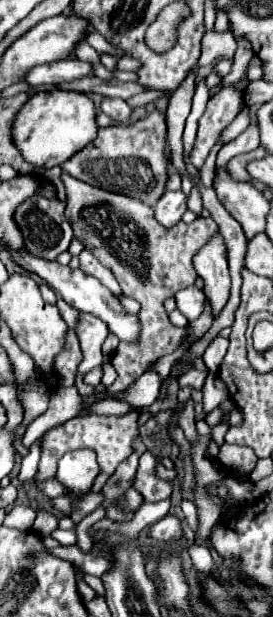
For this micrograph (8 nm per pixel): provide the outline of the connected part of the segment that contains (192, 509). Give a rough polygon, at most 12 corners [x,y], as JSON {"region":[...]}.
{"region":[[183,499],[181,509],[189,527],[197,535],[197,507]]}

